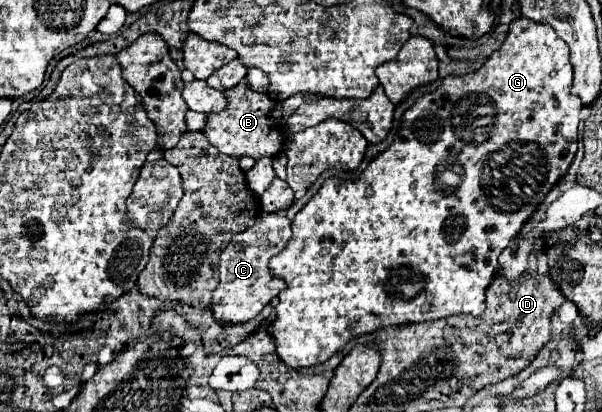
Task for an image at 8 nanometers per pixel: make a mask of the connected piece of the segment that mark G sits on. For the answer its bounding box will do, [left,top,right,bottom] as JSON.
[270,18,582,368]

